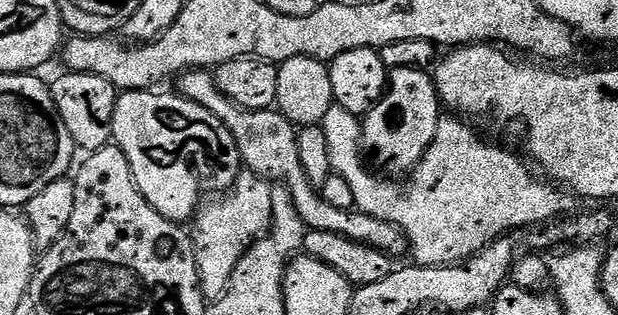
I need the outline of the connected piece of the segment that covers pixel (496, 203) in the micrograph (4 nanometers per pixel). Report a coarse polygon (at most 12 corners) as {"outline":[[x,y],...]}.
{"outline":[[327,109],[354,208],[419,267],[463,263],[575,199],[457,117],[408,176],[382,177],[362,120]]}

